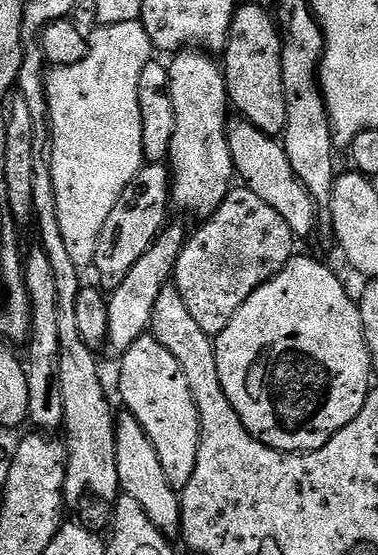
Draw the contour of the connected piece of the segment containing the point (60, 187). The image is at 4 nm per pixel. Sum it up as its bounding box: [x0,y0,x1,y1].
[45,21,155,271]

